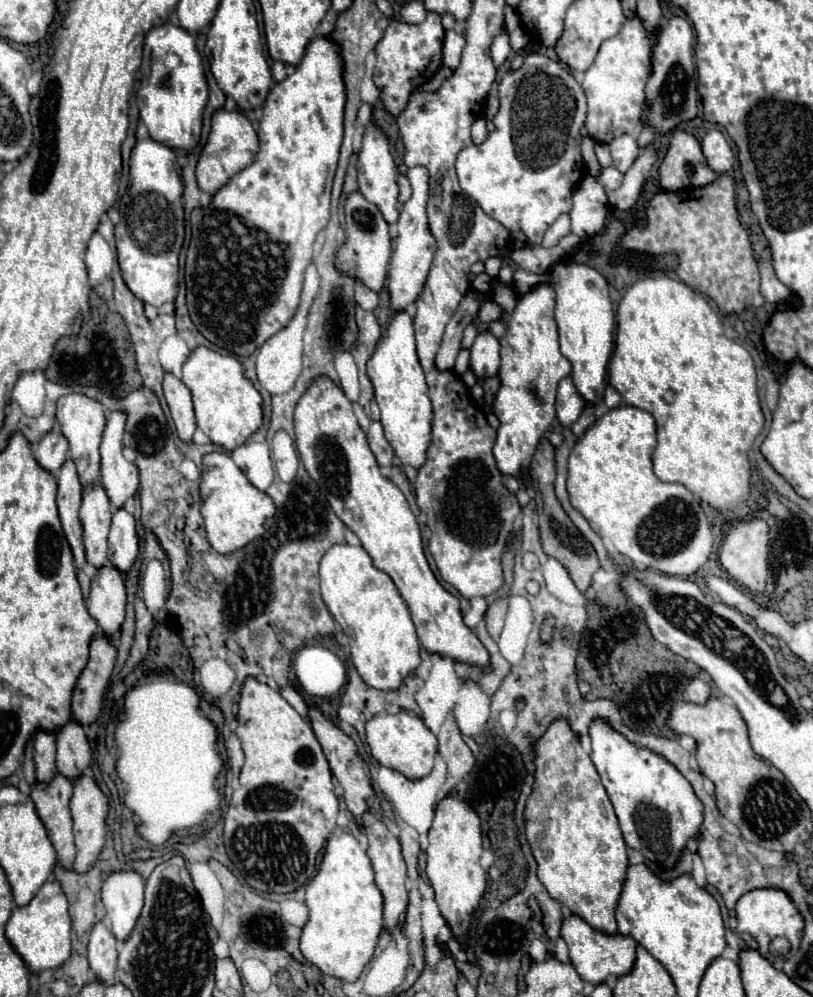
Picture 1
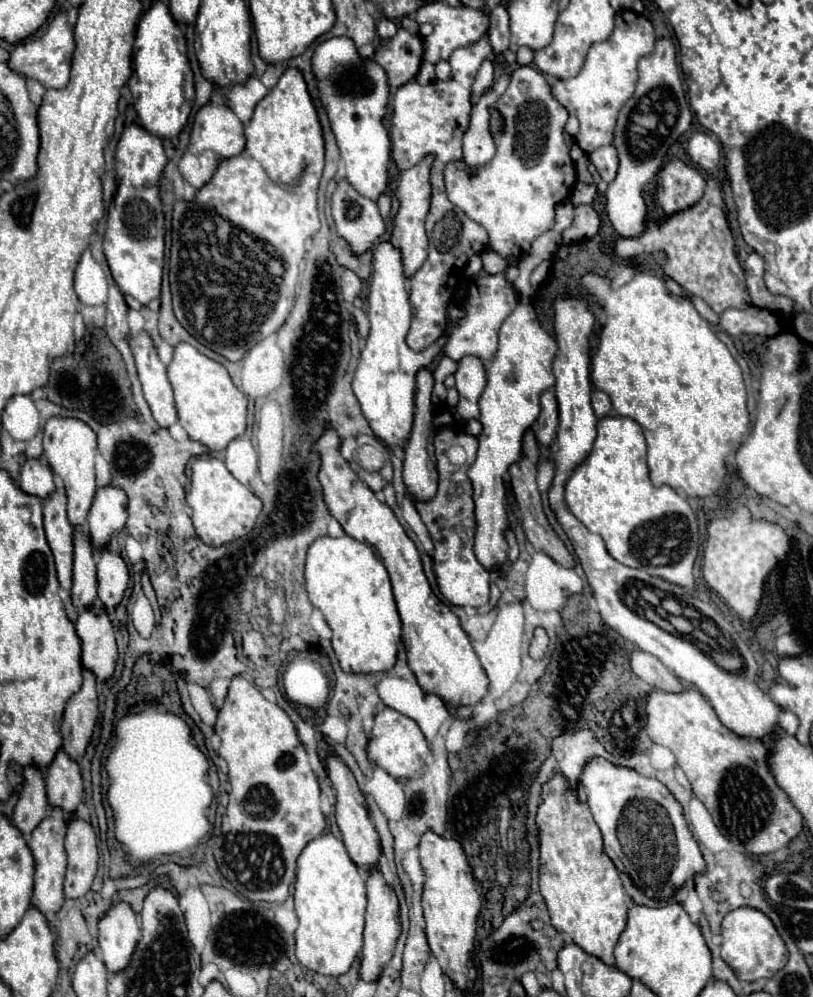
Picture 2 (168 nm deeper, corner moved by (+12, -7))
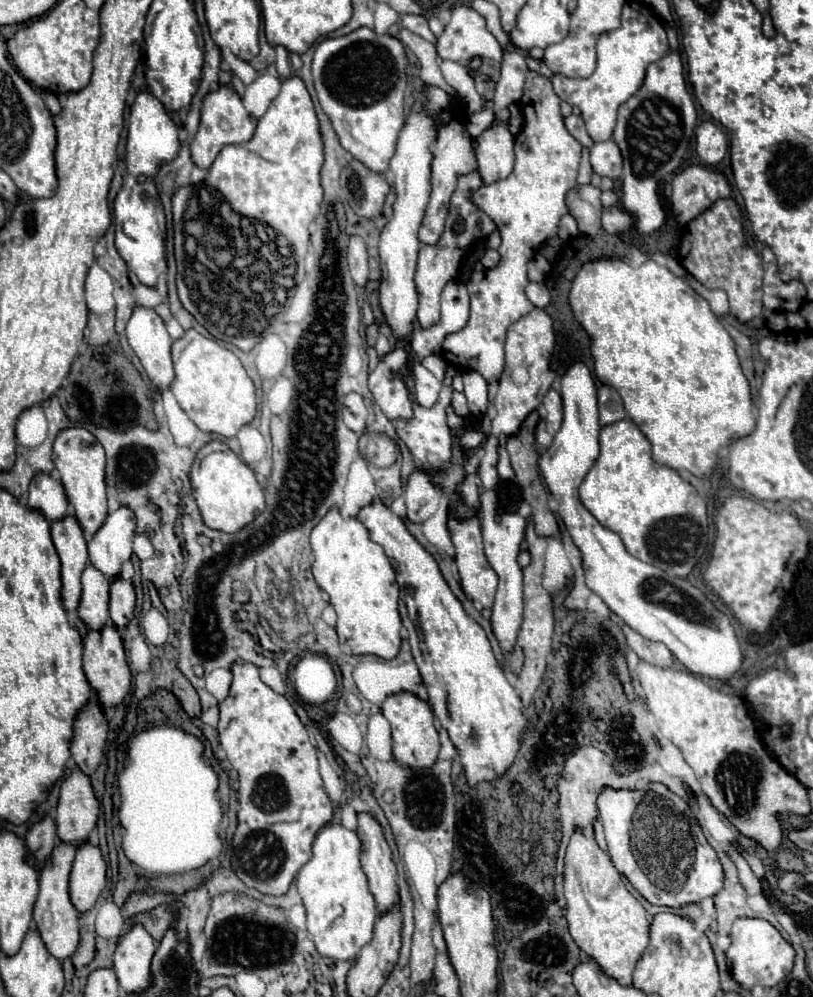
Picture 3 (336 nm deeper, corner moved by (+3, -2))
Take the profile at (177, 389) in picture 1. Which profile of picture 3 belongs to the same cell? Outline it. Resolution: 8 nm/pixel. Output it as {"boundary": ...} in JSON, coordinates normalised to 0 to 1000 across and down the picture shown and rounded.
{"boundary":[[[165,309],[155,327],[155,339],[192,391],[207,391],[216,375],[209,351],[212,339],[199,319],[187,309]]]}

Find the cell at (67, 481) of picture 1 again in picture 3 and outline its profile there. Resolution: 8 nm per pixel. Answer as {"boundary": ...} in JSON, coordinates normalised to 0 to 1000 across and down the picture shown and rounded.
{"boundary":[[[91,518],[62,524],[66,548],[76,564],[76,602],[81,612],[93,612],[98,604],[98,578],[108,566],[108,552],[101,530]]]}

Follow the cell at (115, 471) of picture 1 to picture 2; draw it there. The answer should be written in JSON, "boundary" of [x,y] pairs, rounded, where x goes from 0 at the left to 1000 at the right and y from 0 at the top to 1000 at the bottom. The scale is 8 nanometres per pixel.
{"boundary":[[[124,488],[109,513],[109,539],[117,553],[129,551],[137,541],[154,529],[156,523],[156,496],[146,488]]]}

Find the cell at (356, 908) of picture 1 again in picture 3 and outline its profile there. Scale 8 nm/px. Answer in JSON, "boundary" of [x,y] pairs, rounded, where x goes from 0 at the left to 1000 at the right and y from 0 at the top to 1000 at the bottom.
{"boundary":[[[403,826],[391,835],[384,847],[384,859],[367,875],[364,889],[376,911],[379,935],[384,937],[391,957],[408,963],[435,963],[443,951],[458,943],[465,921],[465,911],[440,861],[443,843],[438,835],[421,826]]]}

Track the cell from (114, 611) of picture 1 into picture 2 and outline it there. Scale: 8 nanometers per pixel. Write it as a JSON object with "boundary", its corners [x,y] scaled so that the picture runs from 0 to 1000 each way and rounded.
{"boundary":[[[124,607],[102,613],[92,623],[95,639],[100,641],[100,665],[124,683],[139,679],[144,667],[144,647],[139,627]]]}

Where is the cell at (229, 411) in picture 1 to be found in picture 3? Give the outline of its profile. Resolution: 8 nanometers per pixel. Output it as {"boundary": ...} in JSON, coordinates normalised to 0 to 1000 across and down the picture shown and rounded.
{"boundary":[[[229,331],[229,335],[212,345],[212,363],[216,379],[209,391],[246,431],[285,439],[300,425],[312,421],[315,389],[288,353],[273,349],[266,341],[251,339],[241,331]]]}

